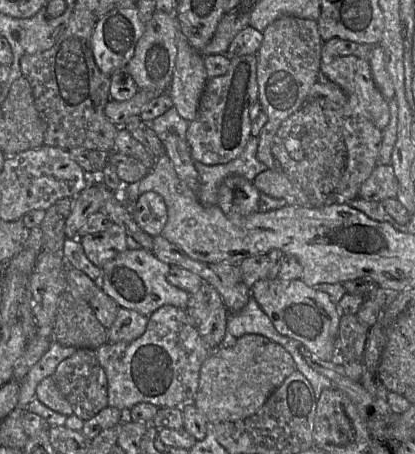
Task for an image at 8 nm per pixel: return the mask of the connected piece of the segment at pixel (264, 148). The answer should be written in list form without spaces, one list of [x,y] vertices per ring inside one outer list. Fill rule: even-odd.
[[[281,16],[262,31],[263,40],[257,56],[258,103],[268,120],[258,135],[257,159],[268,169],[275,169],[272,140],[280,125],[308,100],[314,84],[321,78],[321,50],[324,44],[317,22],[294,16]]]

